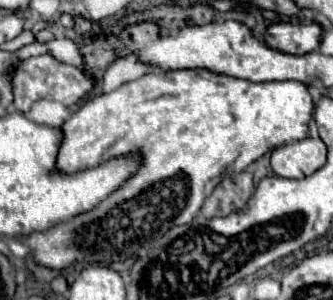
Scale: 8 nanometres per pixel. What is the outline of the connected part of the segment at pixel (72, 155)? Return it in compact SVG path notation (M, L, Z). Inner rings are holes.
M156 69L156 71L150 71L146 75L142 75L140 79L134 79L134 81L128 81L124 83L122 87L110 91L110 93L102 93L102 95L94 95L90 99L86 99L78 111L66 119L62 123L62 143L58 147L58 157L56 157L56 169L60 173L66 173L66 175L72 175L72 173L78 173L78 171L84 171L84 169L92 169L92 167L98 167L114 157L126 157L126 155L136 155L138 157L138 169L136 173L132 173L122 187L118 187L114 193L110 193L110 197L106 197L104 201L100 201L94 209L86 211L86 213L80 213L78 217L72 217L70 221L62 221L58 225L52 225L50 229L46 231L34 231L30 235L20 235L18 241L28 245L30 251L32 251L32 257L38 265L42 267L48 267L48 269L54 269L54 271L62 271L70 265L76 265L76 263L88 263L88 265L96 265L96 263L108 263L106 267L110 267L112 263L116 261L126 261L130 257L136 257L140 247L144 243L152 243L156 241L158 237L162 237L162 233L170 231L174 225L186 225L190 221L194 221L194 217L198 215L204 199L214 191L214 185L218 185L218 181L222 181L222 177L226 177L226 173L240 173L244 171L248 165L252 165L256 159L260 159L264 153L268 153L272 147L280 147L280 145L286 145L286 143L292 143L292 141L300 141L306 137L306 123L312 115L312 99L310 99L310 93L308 93L308 87L300 81L268 81L268 83L252 83L252 81L246 81L246 79L238 79L238 77L230 77L230 75L220 75L220 73L214 73L214 71L208 71L208 69L176 69L176 71L168 71L168 69Z

